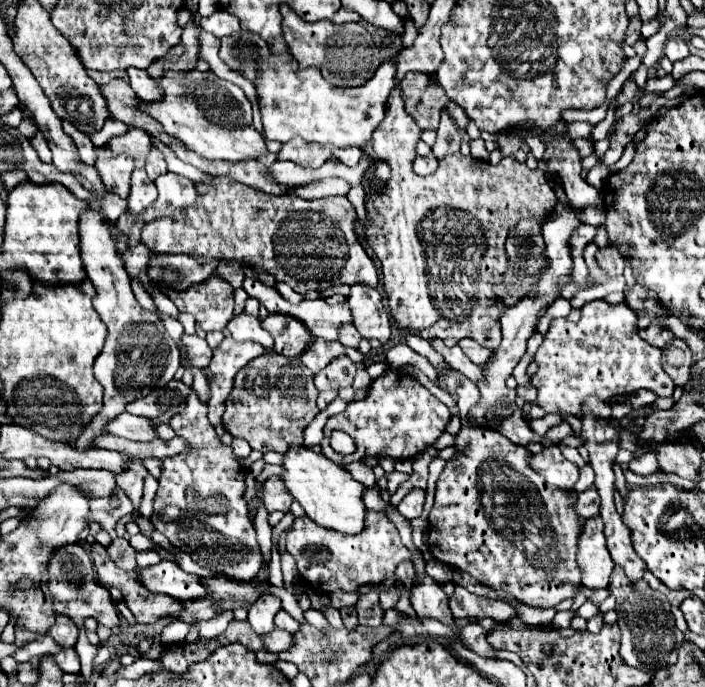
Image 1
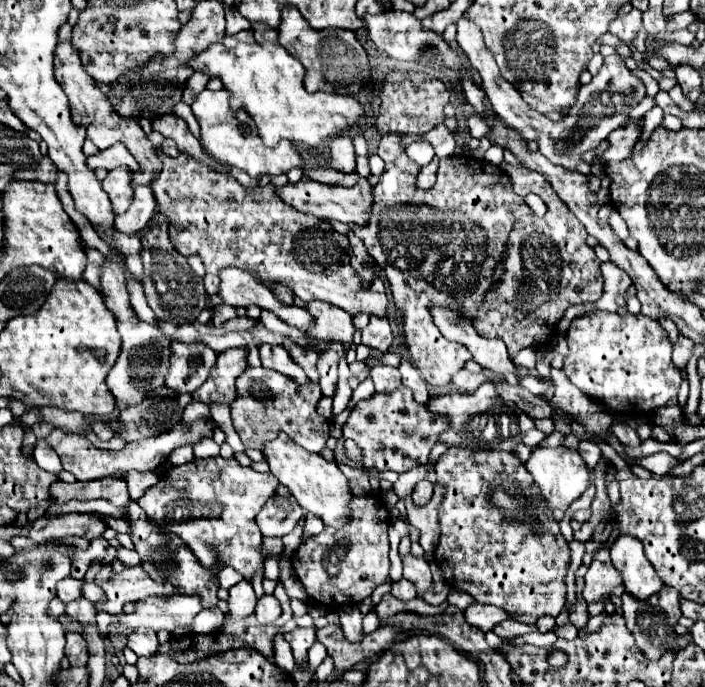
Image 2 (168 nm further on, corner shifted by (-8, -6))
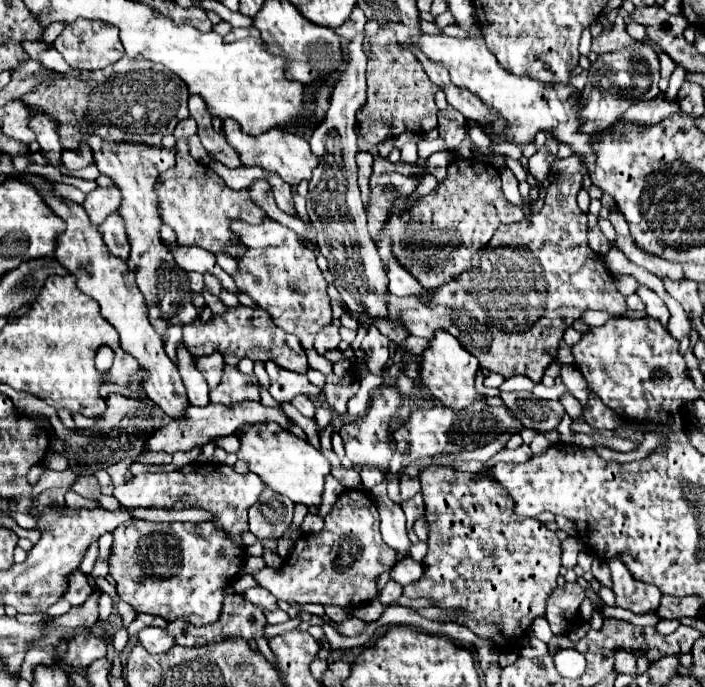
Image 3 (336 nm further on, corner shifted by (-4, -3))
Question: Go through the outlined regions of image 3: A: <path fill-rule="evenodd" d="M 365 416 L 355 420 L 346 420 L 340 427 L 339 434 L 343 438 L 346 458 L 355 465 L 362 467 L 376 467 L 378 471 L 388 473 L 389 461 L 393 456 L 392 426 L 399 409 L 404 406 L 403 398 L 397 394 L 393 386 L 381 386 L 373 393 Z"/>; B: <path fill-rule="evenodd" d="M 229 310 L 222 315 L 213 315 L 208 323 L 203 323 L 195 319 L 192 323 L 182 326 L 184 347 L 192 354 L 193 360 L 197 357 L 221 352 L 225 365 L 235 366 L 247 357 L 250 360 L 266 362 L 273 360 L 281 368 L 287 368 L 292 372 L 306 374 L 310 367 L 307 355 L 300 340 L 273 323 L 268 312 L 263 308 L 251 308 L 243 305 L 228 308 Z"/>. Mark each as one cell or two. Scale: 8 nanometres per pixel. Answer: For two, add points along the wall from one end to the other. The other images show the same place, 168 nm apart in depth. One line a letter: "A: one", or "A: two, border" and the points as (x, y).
A: one
B: one

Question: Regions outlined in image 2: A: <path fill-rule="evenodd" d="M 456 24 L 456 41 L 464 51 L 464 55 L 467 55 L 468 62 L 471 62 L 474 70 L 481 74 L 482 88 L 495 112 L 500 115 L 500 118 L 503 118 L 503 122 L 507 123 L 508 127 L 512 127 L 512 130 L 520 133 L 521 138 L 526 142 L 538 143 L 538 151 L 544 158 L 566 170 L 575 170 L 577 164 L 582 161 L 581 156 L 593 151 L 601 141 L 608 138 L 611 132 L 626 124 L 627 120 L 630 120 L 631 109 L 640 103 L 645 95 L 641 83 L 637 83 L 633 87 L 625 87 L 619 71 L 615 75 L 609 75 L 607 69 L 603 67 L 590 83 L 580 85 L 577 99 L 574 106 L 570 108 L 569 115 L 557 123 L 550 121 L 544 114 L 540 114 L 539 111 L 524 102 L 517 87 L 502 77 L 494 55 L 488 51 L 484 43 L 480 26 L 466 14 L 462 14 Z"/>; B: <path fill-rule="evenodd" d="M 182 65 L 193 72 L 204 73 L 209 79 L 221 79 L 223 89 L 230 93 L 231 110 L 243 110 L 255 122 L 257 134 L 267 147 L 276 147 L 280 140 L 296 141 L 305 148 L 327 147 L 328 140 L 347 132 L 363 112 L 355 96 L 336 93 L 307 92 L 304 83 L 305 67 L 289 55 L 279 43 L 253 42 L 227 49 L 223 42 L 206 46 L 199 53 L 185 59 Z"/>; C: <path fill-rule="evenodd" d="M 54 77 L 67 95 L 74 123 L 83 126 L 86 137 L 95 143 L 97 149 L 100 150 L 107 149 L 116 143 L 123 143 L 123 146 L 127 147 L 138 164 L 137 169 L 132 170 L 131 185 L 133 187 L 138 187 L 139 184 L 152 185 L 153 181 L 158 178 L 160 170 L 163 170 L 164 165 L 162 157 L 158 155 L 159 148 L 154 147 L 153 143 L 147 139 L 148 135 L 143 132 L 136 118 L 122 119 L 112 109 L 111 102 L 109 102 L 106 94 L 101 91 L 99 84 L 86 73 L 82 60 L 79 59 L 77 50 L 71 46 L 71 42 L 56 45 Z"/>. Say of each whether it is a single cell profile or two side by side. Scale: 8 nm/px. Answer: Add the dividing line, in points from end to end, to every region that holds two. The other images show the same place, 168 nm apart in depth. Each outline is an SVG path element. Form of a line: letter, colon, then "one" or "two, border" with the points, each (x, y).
A: one
B: one
C: one

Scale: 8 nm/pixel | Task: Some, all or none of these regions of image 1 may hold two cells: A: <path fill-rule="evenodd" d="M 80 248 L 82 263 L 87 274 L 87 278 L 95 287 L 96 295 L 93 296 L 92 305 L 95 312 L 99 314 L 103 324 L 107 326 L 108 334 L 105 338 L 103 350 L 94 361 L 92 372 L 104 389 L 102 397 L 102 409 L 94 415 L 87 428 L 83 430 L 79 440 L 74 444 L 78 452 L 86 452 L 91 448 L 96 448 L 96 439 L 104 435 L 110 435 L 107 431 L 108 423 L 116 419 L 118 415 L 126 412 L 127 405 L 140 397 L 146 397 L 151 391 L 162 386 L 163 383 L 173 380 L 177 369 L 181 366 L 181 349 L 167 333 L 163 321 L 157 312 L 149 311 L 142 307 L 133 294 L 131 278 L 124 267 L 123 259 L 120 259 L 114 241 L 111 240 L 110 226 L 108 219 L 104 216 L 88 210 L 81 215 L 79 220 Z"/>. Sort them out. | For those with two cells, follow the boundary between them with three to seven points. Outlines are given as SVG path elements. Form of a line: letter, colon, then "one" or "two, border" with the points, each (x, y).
A: one

